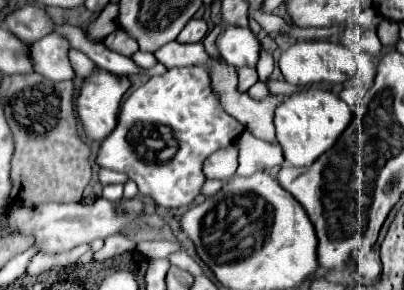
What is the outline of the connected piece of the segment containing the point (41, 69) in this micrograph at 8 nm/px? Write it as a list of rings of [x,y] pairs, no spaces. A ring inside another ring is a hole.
[[[51,33],[43,37],[35,45],[31,45],[31,57],[35,61],[35,71],[45,75],[51,81],[75,79],[77,73],[71,65],[69,51],[71,51],[71,43],[63,35]]]

